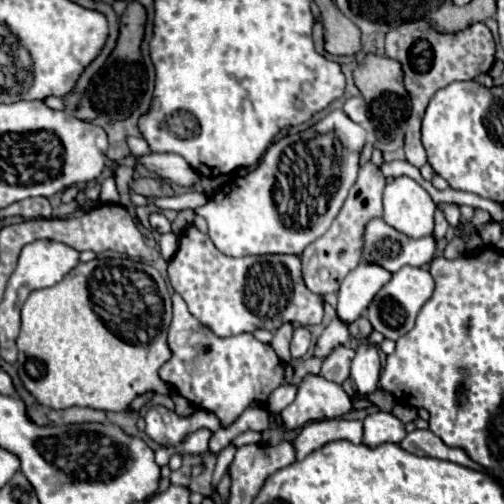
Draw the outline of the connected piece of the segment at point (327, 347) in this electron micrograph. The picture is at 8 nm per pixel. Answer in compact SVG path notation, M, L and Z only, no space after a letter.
M334 318L334 320L324 328L324 332L320 334L320 338L316 340L316 344L314 344L314 356L316 356L316 358L326 358L334 348L346 344L348 338L350 338L348 326L342 324L338 318Z

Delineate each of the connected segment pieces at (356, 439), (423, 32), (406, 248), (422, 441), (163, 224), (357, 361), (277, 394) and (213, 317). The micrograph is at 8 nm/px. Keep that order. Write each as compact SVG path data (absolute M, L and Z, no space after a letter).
M334 418L334 420L318 420L318 422L310 422L302 426L296 440L292 442L296 450L296 460L302 460L310 452L334 440L348 440L352 444L360 444L362 442L362 422Z
M418 20L418 22L406 22L398 26L396 30L388 32L386 56L402 64L404 84L412 98L410 126L404 138L404 152L410 164L414 164L416 168L426 164L426 152L420 144L420 122L434 92L456 80L474 80L474 76L478 76L480 72L488 72L490 66L494 64L494 52L496 52L496 44L494 44L492 32L484 24L474 24L466 28L464 32L442 34L430 28L428 22Z
M372 218L368 224L366 224L366 230L364 230L364 246L362 246L362 258L370 264L378 264L382 266L384 270L388 270L390 274L396 274L402 266L426 266L432 262L434 258L434 252L436 252L436 242L434 238L410 238L398 230L394 230L392 226L388 226L382 218Z
M415 429L407 433L399 445L404 450L412 452L412 454L418 454L418 456L432 456L432 458L440 458L440 460L450 460L450 462L456 462L456 464L462 464L462 466L470 466L470 468L474 468L474 470L488 472L488 470L484 470L480 464L472 462L462 450L446 446L446 444L444 444L438 436L434 436L430 430Z
M160 212L152 214L152 218L150 218L150 224L152 224L152 228L154 228L154 230L158 230L160 234L172 232L172 224L170 224L170 220L168 220L164 214L160 214Z
M362 344L356 350L356 356L352 360L350 378L354 380L354 388L360 396L368 396L374 390L378 390L380 380L380 356L372 344Z
M284 384L284 386L276 388L276 390L272 392L266 408L268 408L270 412L274 412L274 414L282 412L282 410L296 398L296 392L298 392L298 388L292 386L292 384Z
M194 226L180 238L180 248L168 262L168 278L174 292L186 300L190 314L222 338L258 328L274 332L284 322L300 326L318 324L324 316L322 298L302 284L298 256L266 254L230 258L218 252L208 234L198 232Z

